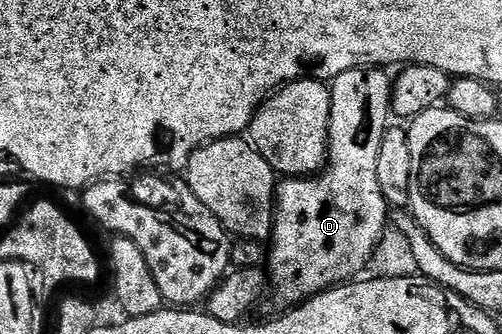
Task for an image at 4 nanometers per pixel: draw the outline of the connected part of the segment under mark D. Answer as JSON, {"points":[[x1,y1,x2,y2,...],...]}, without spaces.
{"points":[[357,68,334,77,329,85,331,120,325,167,315,175,286,178,277,185,274,229,268,241,268,284,271,289,274,287,275,294,286,306,297,306,318,292,357,277,387,230,388,205,384,194,380,194,376,158,380,158,380,142,392,120,392,76,388,73,386,68]]}

